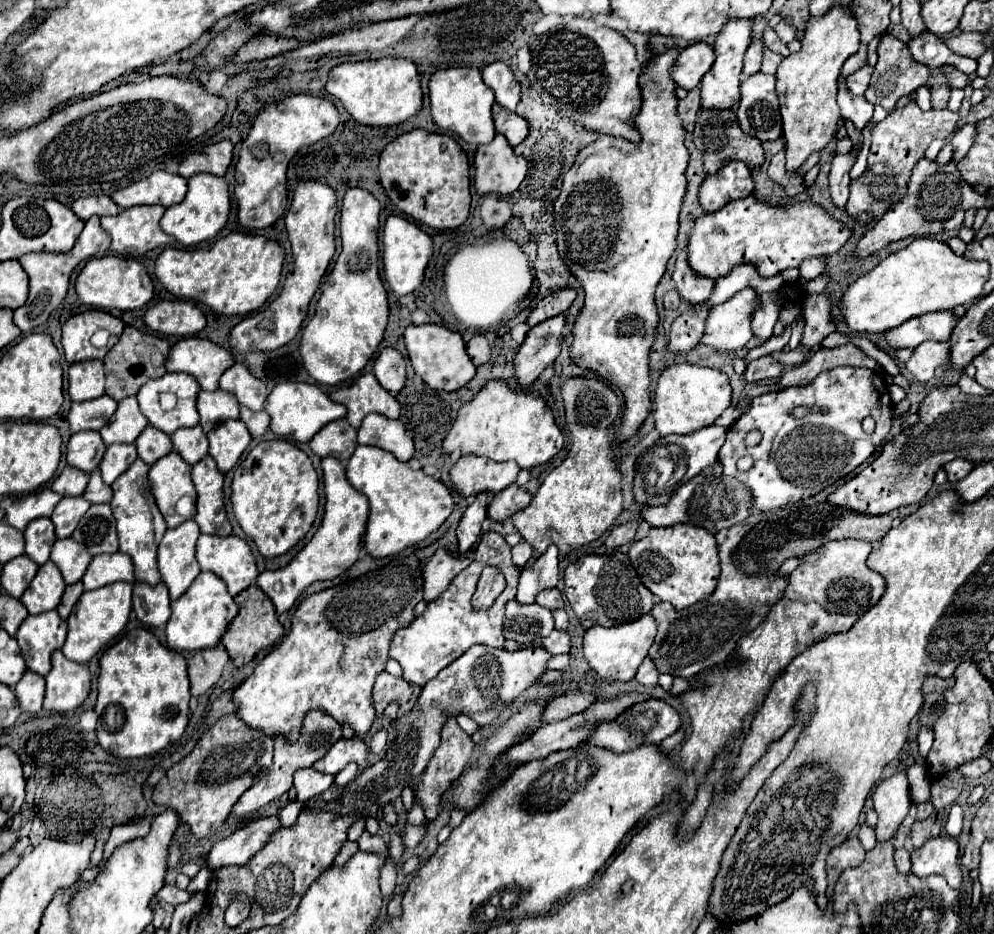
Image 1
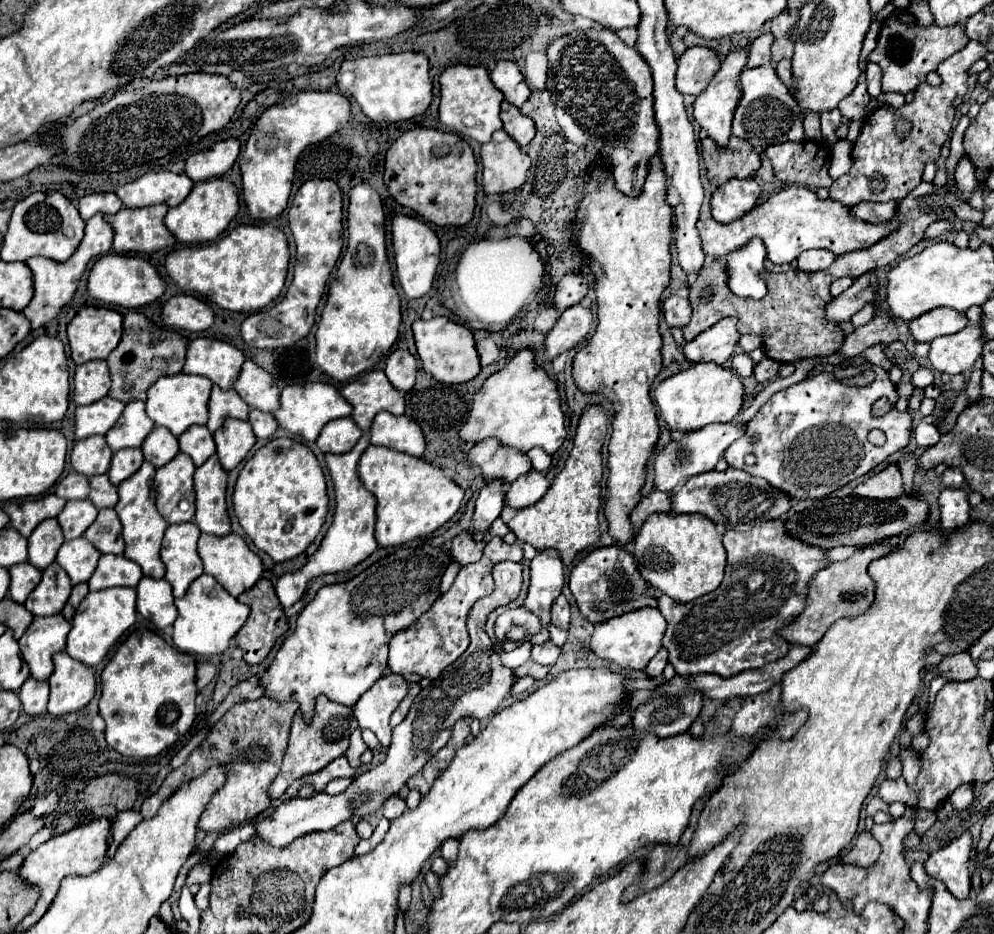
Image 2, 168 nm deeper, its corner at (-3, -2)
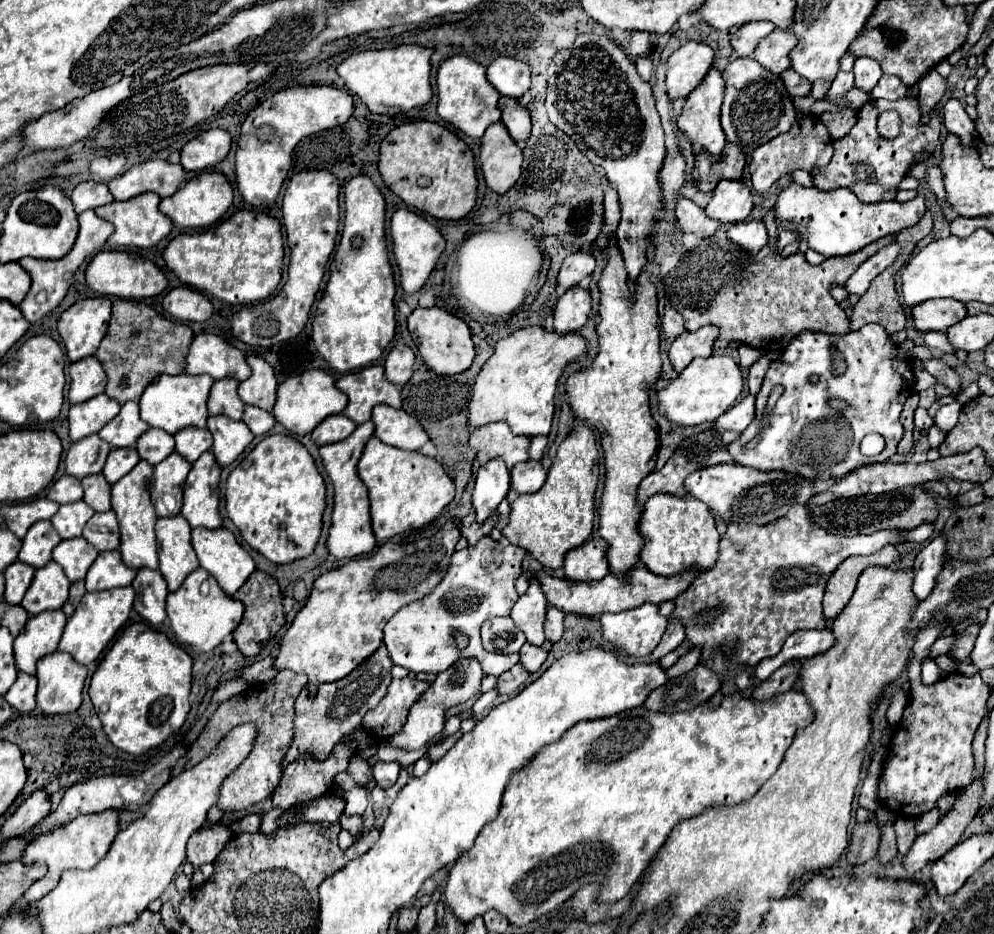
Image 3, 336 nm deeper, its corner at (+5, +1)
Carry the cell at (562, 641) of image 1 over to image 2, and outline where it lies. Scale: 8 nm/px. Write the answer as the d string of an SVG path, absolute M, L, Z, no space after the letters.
M548 641L548 643L532 647L532 659L536 663L540 663L540 665L552 667L552 663L556 663L556 659L560 657L560 651L562 651L562 647L558 647L552 641Z

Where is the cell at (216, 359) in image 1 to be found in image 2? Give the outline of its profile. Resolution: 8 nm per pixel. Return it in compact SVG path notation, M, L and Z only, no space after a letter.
M198 337L188 343L184 373L208 377L220 389L232 389L240 367L244 363L244 355L230 343Z

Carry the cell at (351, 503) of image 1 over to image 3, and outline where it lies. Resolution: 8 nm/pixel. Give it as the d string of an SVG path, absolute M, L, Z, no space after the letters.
M372 420L358 424L358 428L348 436L348 440L340 440L340 444L326 444L320 446L320 456L324 462L324 468L334 484L334 512L332 512L332 528L328 536L328 550L334 558L356 558L362 554L370 554L376 546L376 536L372 532L370 524L370 504L368 504L368 490L364 482L358 478L356 466L362 456L362 450L366 442L374 434Z

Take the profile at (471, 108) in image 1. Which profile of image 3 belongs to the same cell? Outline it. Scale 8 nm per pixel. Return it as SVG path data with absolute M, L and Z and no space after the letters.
M464 54L452 56L440 64L436 82L438 82L438 108L436 108L438 116L456 130L472 138L482 138L490 124L500 122L498 110L500 94L486 80L486 68L482 64L474 62Z

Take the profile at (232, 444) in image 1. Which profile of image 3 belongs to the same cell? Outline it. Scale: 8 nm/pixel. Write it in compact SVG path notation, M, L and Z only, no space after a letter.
M210 416L208 430L214 436L212 452L220 466L232 464L254 438L250 428L242 420L236 422L228 416Z

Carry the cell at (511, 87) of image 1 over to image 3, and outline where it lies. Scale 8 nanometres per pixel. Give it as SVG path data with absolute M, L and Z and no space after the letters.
M496 58L488 66L488 82L510 98L520 98L530 88L530 66L514 58Z

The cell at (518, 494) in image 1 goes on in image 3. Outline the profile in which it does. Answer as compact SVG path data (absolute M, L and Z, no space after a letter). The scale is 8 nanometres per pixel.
M526 460L512 468L512 488L518 494L536 492L546 482L546 470L538 460Z

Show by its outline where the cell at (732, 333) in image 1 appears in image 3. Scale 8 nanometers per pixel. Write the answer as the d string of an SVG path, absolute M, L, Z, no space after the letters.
M704 326L696 332L684 332L680 334L672 346L670 346L670 362L676 372L682 372L692 358L696 356L710 356L712 354L712 344L718 338L718 328L716 326Z

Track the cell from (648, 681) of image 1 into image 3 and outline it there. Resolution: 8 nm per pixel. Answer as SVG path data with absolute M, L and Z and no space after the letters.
M674 620L668 624L658 648L654 648L654 652L650 654L652 662L658 662L662 656L666 656L668 652L672 652L676 646L680 646L680 642L684 640L684 626L680 624L680 620Z

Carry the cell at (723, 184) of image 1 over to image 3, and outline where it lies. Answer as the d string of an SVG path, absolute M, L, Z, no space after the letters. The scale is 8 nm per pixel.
M720 180L706 214L724 224L744 222L754 208L754 198L742 180Z

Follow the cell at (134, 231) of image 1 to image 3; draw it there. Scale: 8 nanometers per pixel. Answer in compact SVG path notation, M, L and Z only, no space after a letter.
M144 192L140 196L134 196L132 200L112 202L112 204L96 208L96 214L100 218L114 224L114 234L108 238L108 248L112 248L112 250L120 250L120 248L128 248L128 246L152 248L162 238L166 238L172 230L172 220L158 210L158 204L160 204L160 196L156 196L154 192Z

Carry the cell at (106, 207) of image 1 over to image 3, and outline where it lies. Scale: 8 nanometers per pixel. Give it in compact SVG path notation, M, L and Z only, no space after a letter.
M80 182L74 192L72 192L72 202L74 202L74 210L76 214L88 210L88 208L98 208L104 204L114 202L114 196L110 194L108 186L104 182Z

